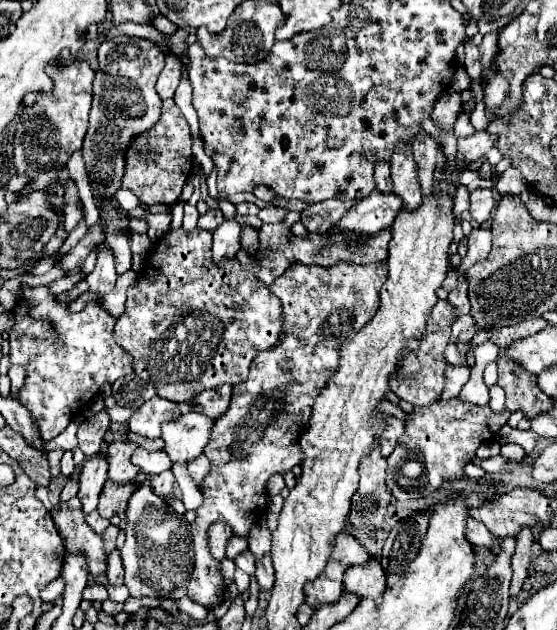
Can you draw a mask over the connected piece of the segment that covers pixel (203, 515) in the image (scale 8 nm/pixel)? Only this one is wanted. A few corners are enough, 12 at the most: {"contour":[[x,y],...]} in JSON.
{"contour":[[386,264],[302,266],[268,288],[274,348],[204,448],[190,600],[222,604],[214,522],[246,538],[340,346],[374,318]]}

